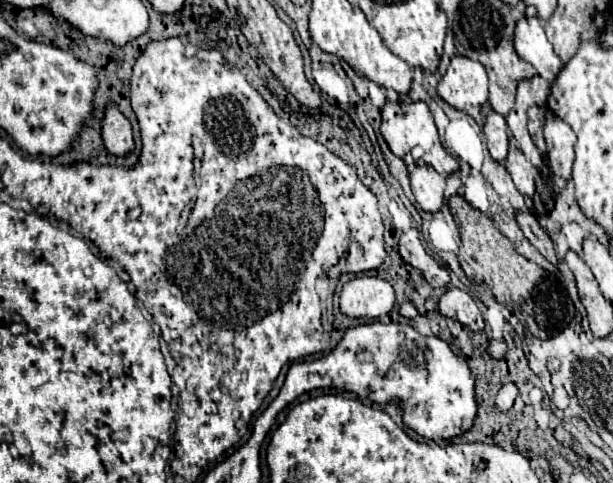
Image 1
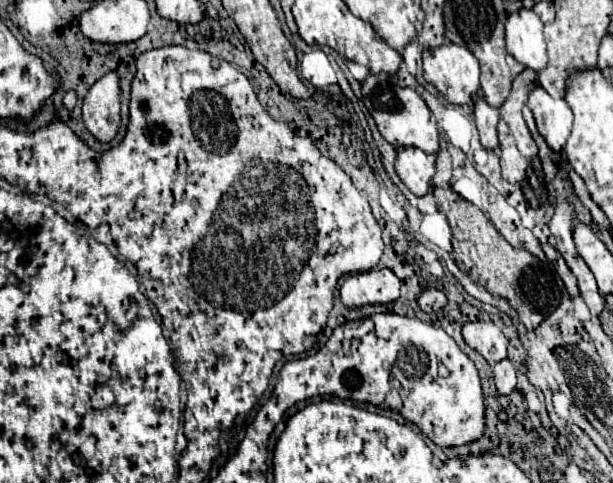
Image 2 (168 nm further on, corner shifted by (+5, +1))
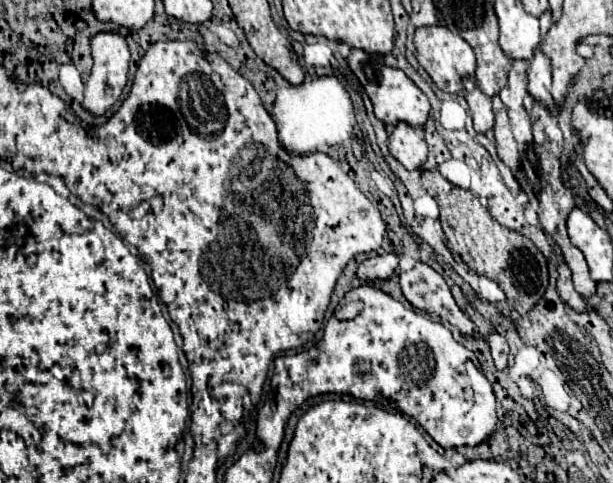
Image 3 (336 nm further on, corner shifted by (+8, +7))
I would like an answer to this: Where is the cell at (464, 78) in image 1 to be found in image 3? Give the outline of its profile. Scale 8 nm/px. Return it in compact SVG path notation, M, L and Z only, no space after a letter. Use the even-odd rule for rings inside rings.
M430 25L420 27L414 33L414 45L416 45L416 59L418 63L428 71L428 75L434 79L434 83L448 93L462 91L462 77L472 77L476 71L476 57L472 47L456 33L452 33L448 27L442 25Z

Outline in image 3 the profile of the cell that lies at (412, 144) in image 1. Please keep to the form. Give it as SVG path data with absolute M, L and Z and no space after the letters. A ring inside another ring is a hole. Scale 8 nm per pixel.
M350 49L350 55L346 61L348 61L352 73L360 79L362 87L366 89L366 93L374 105L374 113L380 121L384 121L386 125L396 125L400 121L406 121L412 127L418 127L418 125L422 127L426 123L428 113L430 113L430 101L414 85L414 81L410 77L406 77L406 73L402 69L388 67L378 57L372 57L362 49Z

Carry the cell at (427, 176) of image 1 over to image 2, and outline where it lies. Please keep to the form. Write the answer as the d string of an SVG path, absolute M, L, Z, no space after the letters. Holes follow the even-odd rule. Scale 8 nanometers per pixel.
M407 147L407 149L397 151L395 171L413 195L423 197L431 189L435 165L433 165L433 159L429 155L425 155L421 149Z

